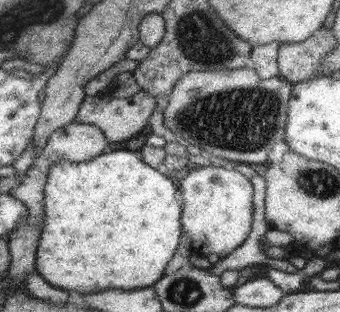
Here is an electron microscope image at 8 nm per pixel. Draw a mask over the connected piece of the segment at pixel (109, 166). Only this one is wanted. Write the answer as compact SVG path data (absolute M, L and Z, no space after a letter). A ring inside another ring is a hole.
M126 149L114 150L109 153L102 153L87 160L86 162L68 162L59 160L49 167L46 182L43 188L43 225L39 231L39 239L36 247L36 260L34 263L35 272L39 274L48 284L60 290L74 290L80 294L94 294L102 290L132 290L152 286L164 274L164 266L174 255L174 248L179 244L180 223L180 206L174 200L174 184L164 178L162 173L158 174L156 170L148 166L134 156L134 152L126 152Z

